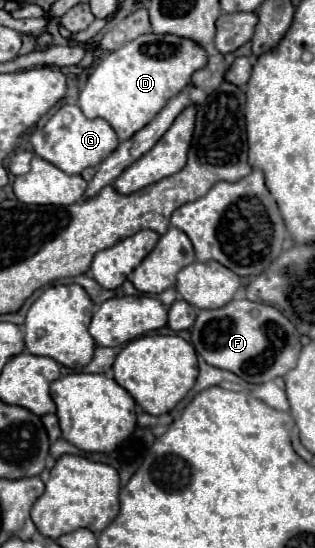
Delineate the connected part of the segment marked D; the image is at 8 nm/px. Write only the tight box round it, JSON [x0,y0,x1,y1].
[78,33,206,141]

